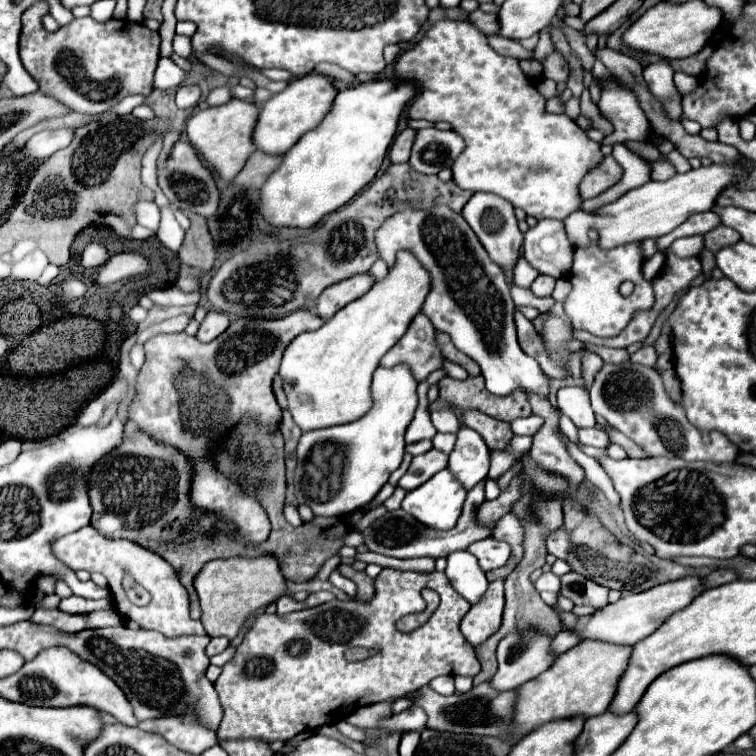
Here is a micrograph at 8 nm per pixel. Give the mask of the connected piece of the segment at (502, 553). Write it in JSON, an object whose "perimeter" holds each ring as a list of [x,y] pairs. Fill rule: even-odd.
{"perimeter":[[[491,536],[485,538],[485,540],[473,542],[467,550],[479,560],[481,570],[485,570],[485,572],[505,566],[505,562],[509,560],[509,554],[511,554],[509,544],[505,544],[501,540],[495,540]]]}

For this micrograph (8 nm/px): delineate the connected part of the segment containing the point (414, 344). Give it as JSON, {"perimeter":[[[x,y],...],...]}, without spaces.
{"perimeter":[[[417,314],[401,340],[381,358],[381,368],[407,366],[417,382],[423,382],[433,370],[441,368],[443,354],[435,344],[435,328],[425,314]]]}

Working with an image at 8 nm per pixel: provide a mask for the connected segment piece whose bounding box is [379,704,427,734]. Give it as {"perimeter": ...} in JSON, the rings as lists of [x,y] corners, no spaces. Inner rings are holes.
{"perimeter":[[[411,704],[407,710],[403,710],[399,714],[393,714],[391,718],[383,720],[379,726],[405,734],[405,732],[411,732],[411,730],[423,730],[425,720],[427,720],[425,710],[419,704]]]}

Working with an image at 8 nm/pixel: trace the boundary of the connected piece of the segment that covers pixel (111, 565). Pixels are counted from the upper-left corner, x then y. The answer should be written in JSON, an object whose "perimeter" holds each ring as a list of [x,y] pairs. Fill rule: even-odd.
{"perimeter":[[[85,526],[79,532],[73,532],[69,536],[59,538],[53,544],[53,554],[67,564],[71,570],[87,570],[87,572],[99,572],[107,578],[109,590],[113,594],[115,608],[121,616],[133,618],[141,628],[147,630],[157,630],[165,636],[183,636],[183,634],[205,634],[203,626],[199,620],[191,620],[189,616],[189,596],[181,582],[177,580],[177,574],[169,562],[165,562],[159,554],[153,554],[145,548],[137,548],[139,544],[131,540],[111,540],[101,536],[93,526]],[[129,574],[133,580],[143,586],[151,598],[153,594],[159,592],[159,618],[143,618],[143,606],[135,606],[129,602],[125,588],[123,588],[123,576]]]}

